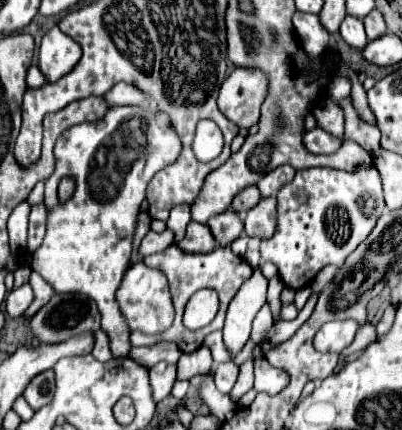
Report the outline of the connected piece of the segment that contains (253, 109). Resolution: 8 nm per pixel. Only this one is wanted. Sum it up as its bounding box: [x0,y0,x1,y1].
[219,67,267,129]

